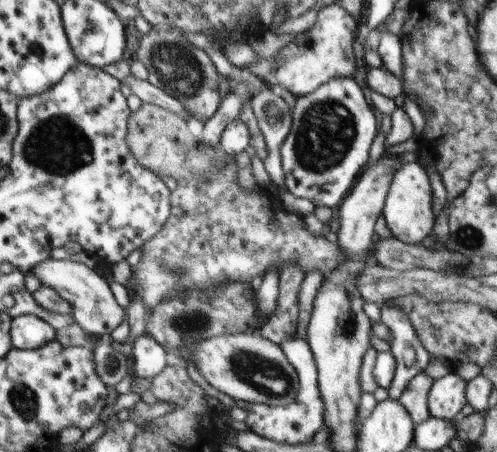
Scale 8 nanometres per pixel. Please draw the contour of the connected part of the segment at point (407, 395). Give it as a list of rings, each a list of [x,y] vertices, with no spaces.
[[[424,372],[419,373],[412,378],[398,399],[399,404],[408,412],[414,425],[425,422],[431,416],[427,399],[433,382],[434,380],[430,379]]]

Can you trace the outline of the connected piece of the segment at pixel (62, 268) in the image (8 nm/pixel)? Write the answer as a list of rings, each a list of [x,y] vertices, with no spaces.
[[[49,257],[38,264],[31,272],[42,285],[52,288],[71,306],[70,315],[86,333],[94,336],[110,335],[113,330],[127,320],[126,309],[116,302],[108,282],[92,268],[70,258],[54,260]]]

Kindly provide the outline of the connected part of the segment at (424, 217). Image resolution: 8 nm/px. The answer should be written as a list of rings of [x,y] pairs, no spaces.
[[[418,162],[401,164],[389,185],[382,214],[391,235],[401,242],[418,245],[433,234],[436,217],[431,203],[431,181],[424,166]]]

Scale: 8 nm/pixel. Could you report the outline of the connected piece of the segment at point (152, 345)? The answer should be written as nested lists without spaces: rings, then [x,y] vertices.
[[[147,334],[139,337],[133,345],[135,376],[155,378],[169,364],[168,352]]]

